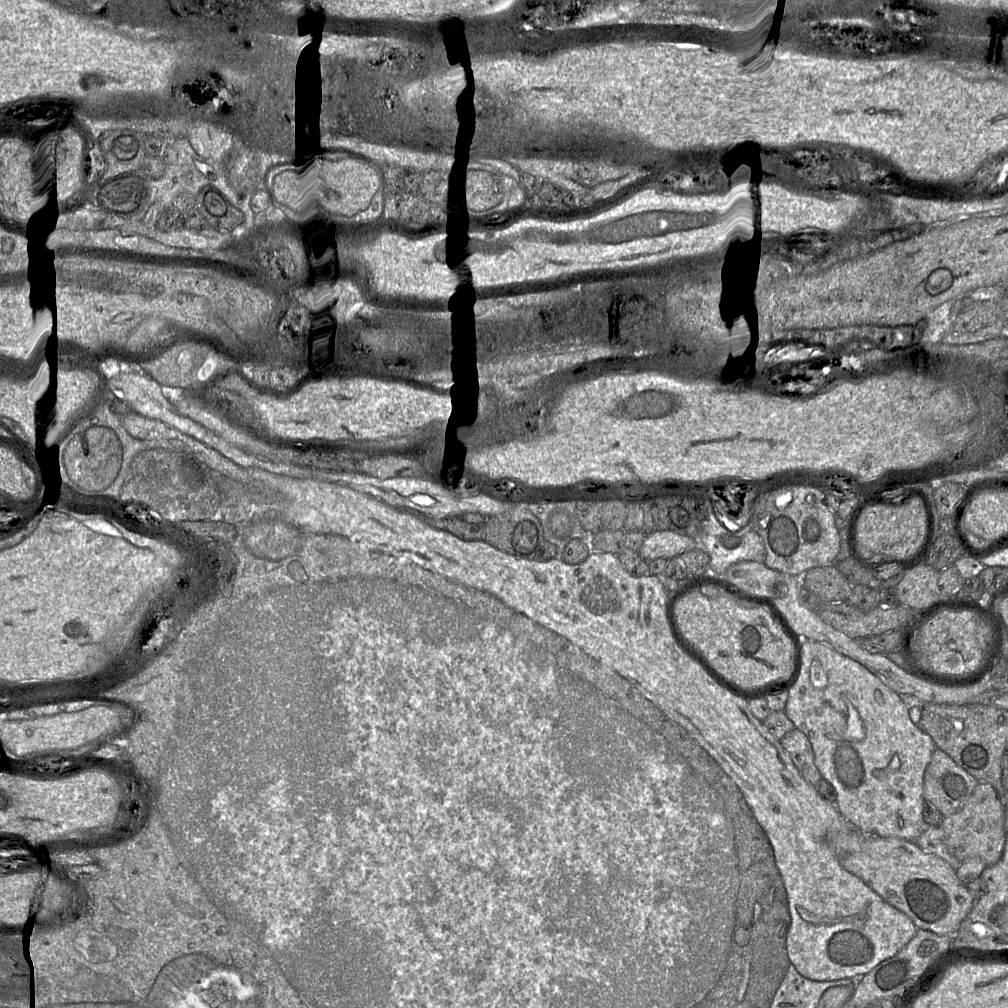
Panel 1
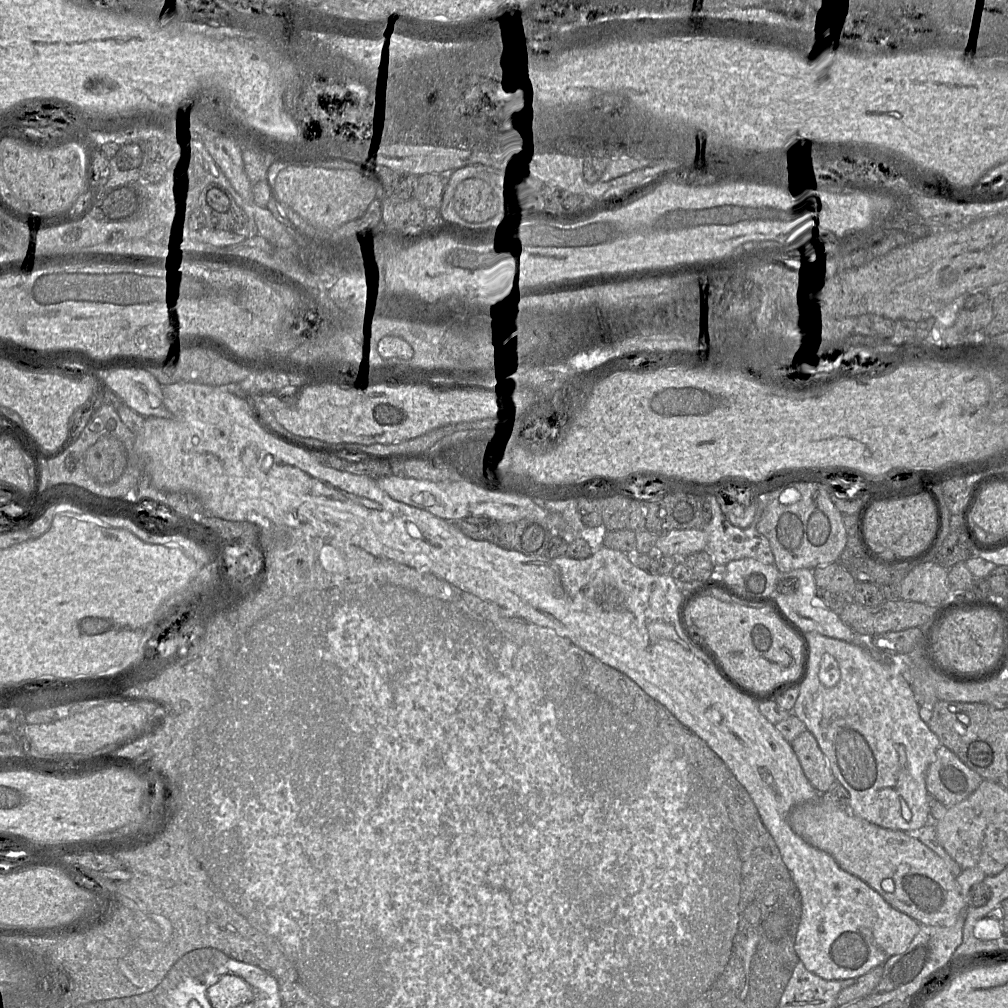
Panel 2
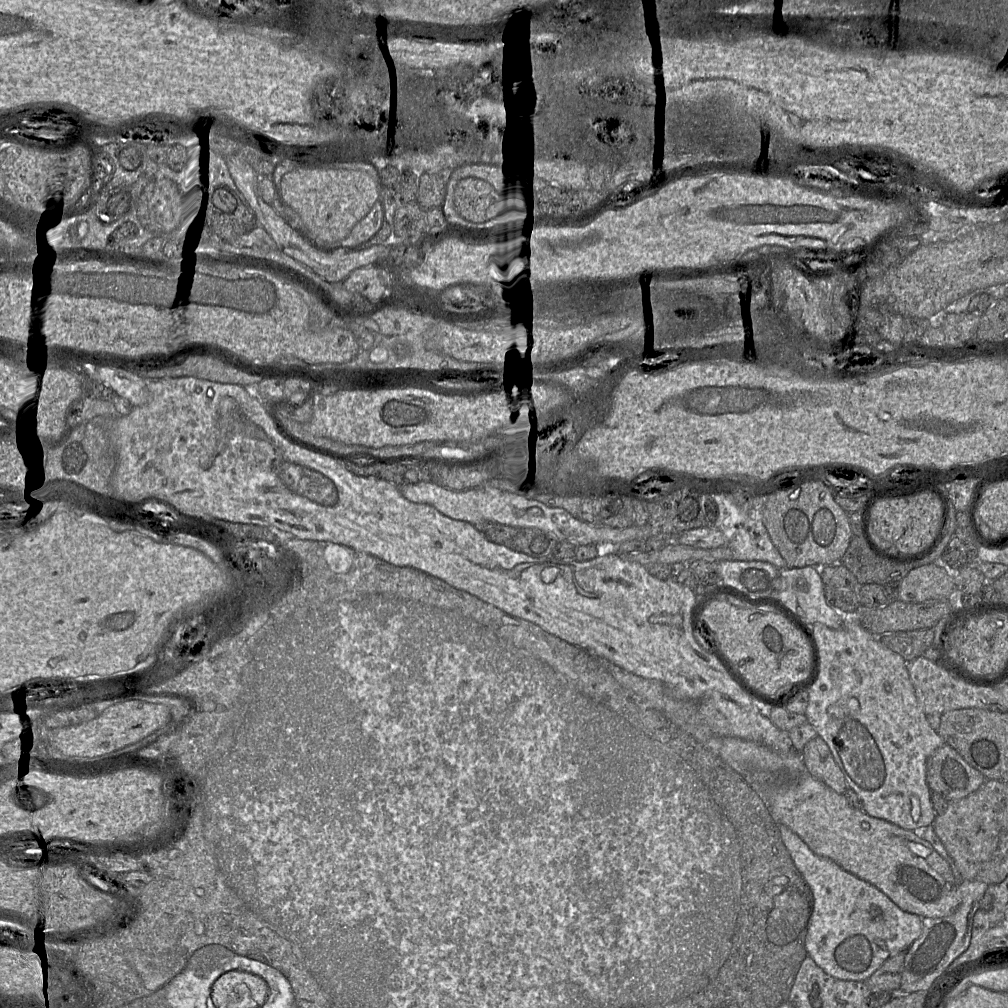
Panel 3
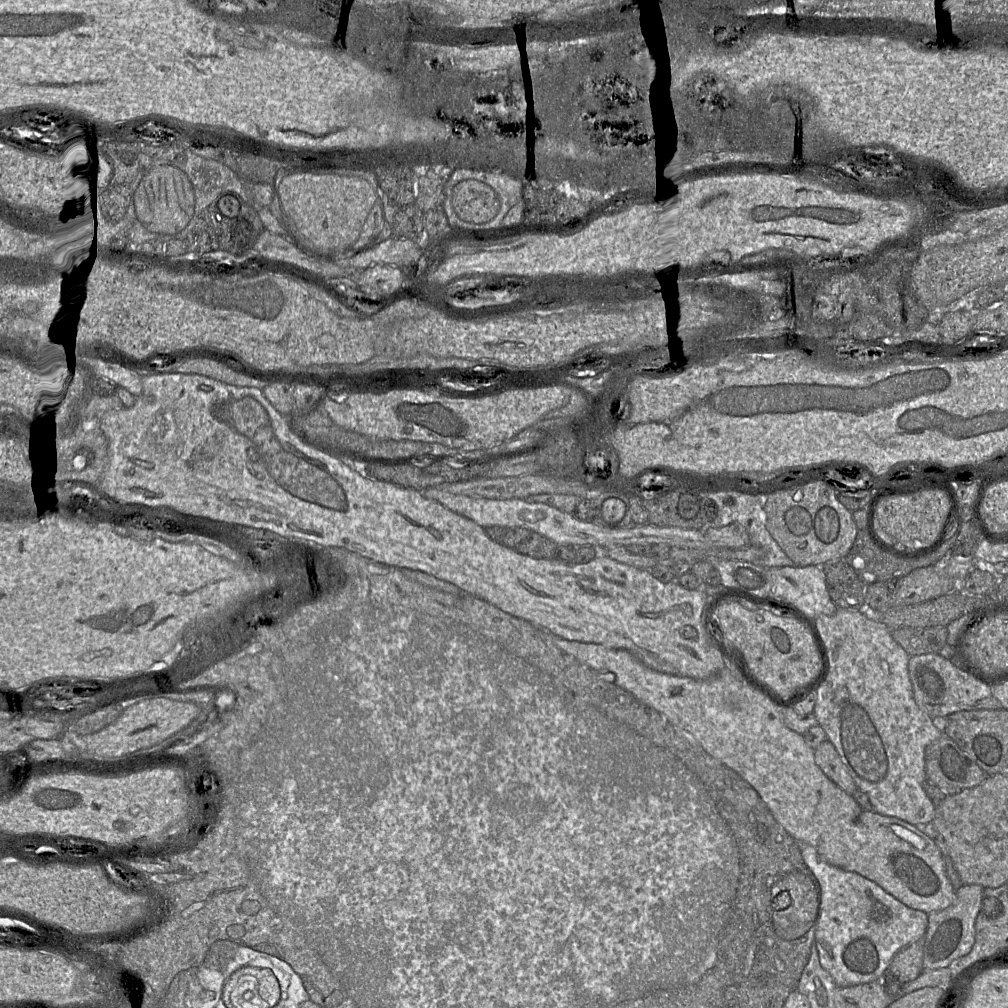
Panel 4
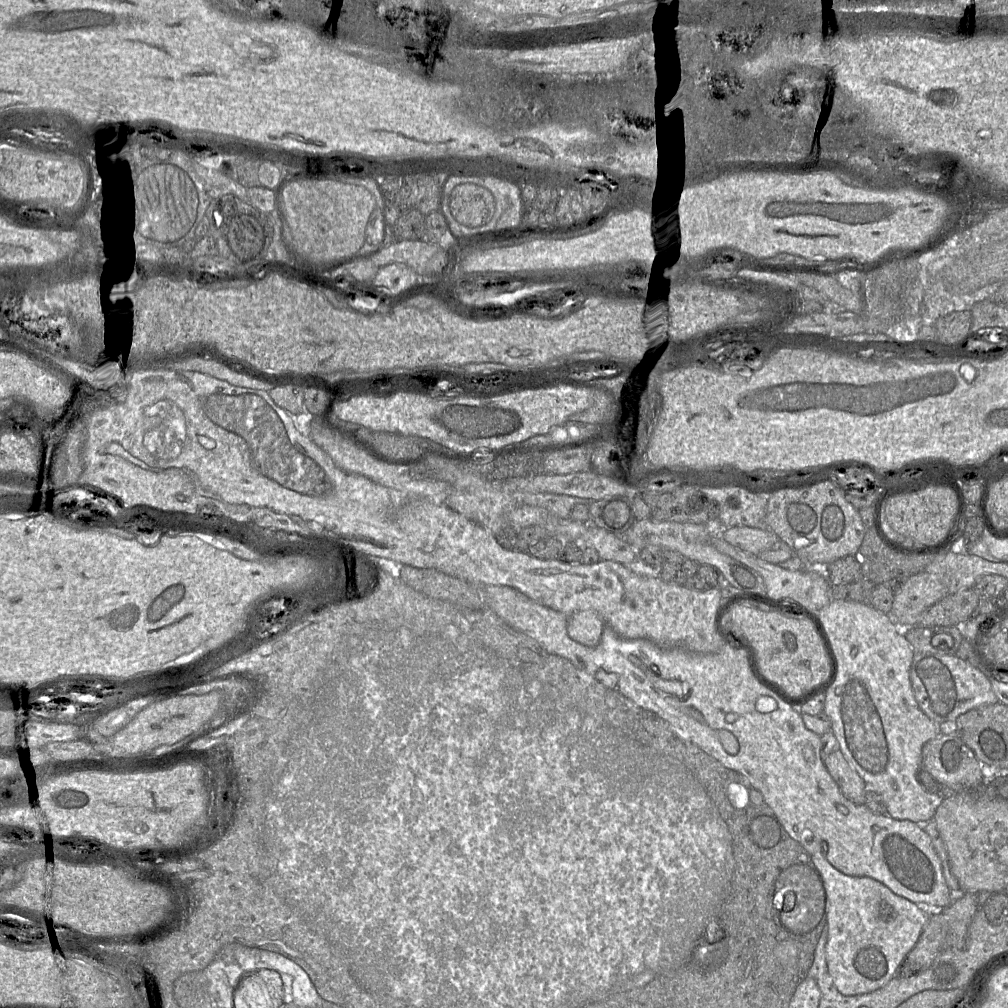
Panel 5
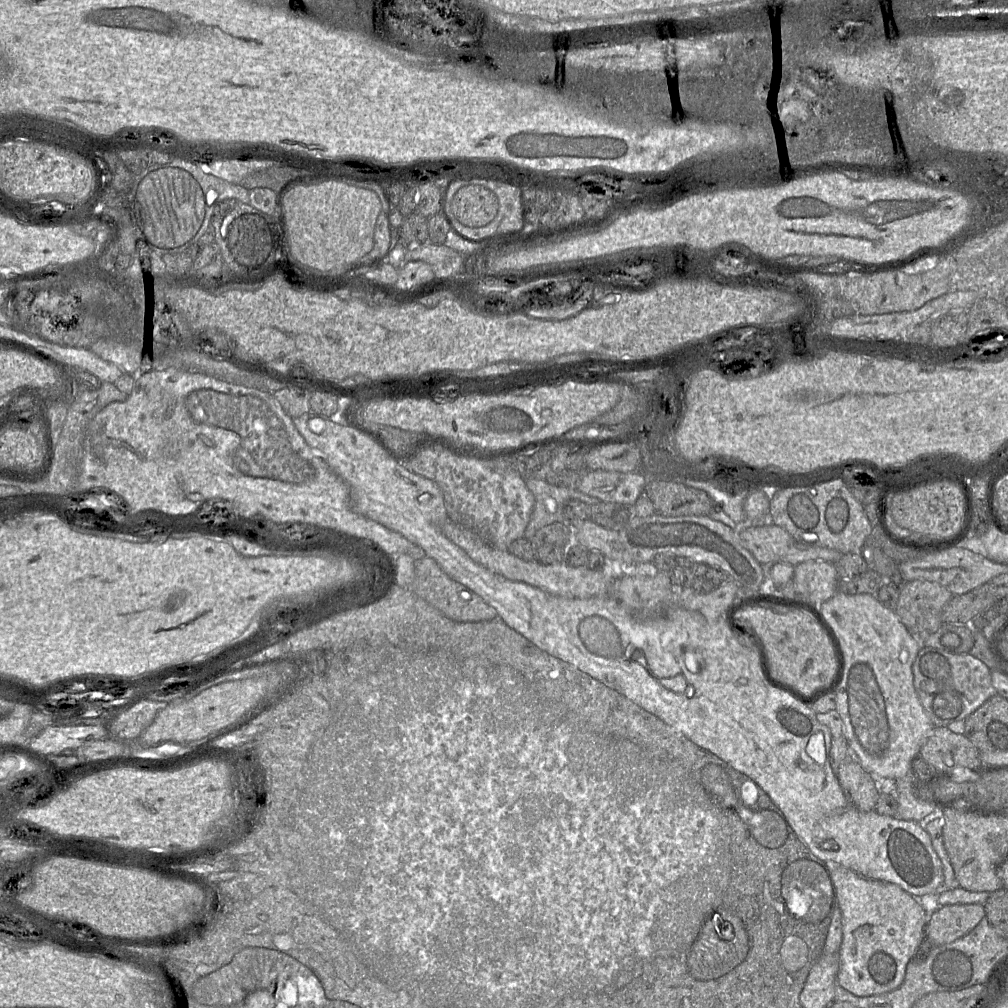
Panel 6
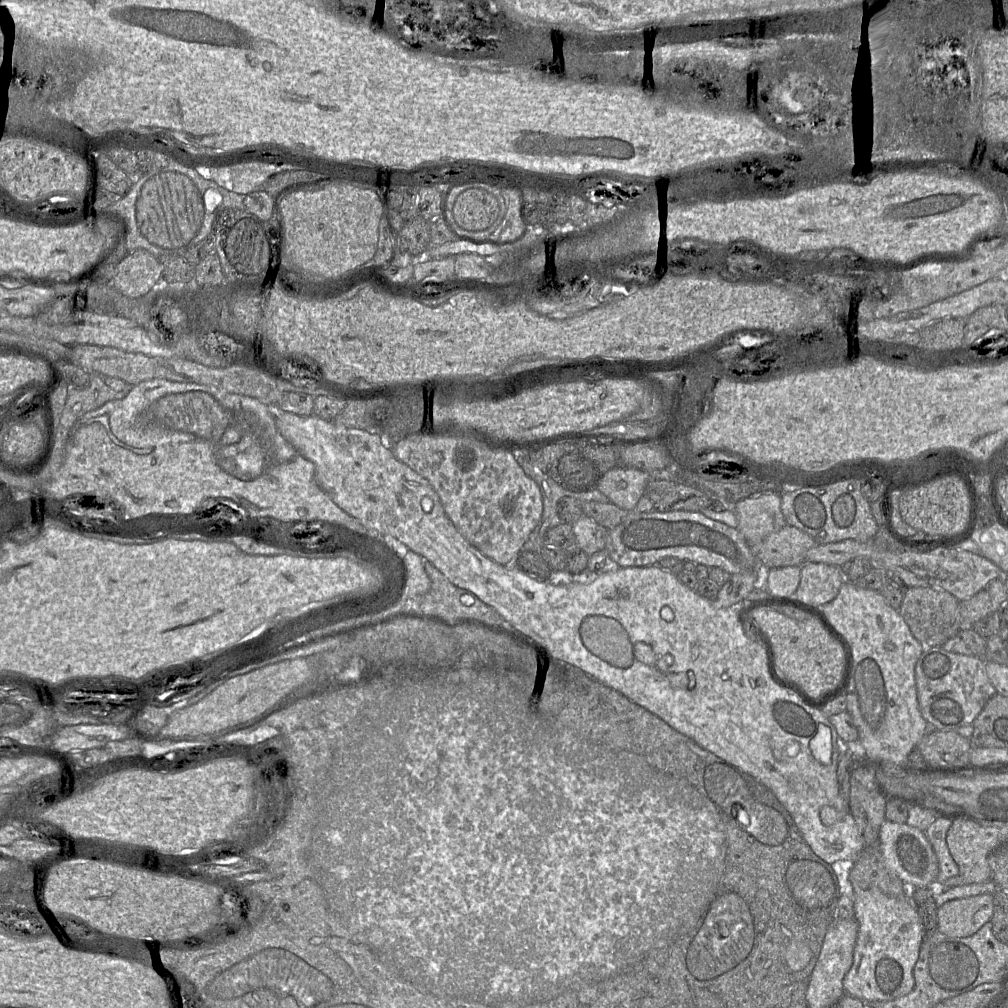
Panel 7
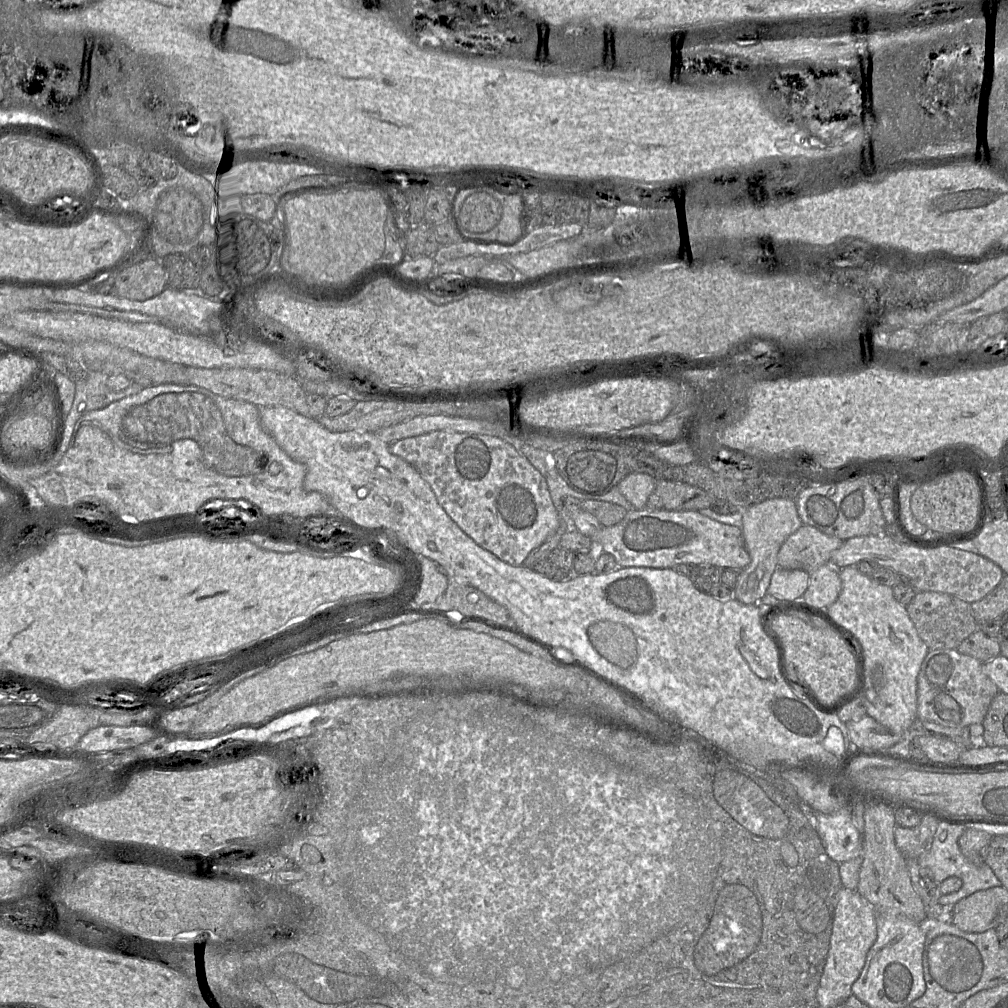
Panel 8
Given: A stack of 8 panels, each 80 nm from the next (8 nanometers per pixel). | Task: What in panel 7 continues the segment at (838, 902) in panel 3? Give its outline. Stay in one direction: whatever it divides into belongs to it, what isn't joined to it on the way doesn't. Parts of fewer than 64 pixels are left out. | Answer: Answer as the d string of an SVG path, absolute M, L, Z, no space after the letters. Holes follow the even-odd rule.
M853 888L853 910L854 918L858 923L858 935L856 944L853 951L853 963L851 968L843 978L843 989L846 995L851 995L861 1001L888 1001L893 1000L904 995L907 995L914 988L913 968L918 960L921 944L925 938L925 930L922 926L922 922L918 911L910 902L910 888L909 888L909 900L899 900L881 893L878 890L865 890L861 888Z

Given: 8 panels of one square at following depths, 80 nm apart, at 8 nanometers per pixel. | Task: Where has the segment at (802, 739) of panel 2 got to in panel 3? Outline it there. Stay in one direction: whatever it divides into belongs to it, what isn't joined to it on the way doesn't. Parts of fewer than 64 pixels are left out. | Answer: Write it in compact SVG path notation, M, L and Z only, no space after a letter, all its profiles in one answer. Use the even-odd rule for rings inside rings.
M816 736L800 752L807 771L815 779L823 782L839 794L844 794L848 785L845 777L836 764L825 741Z

